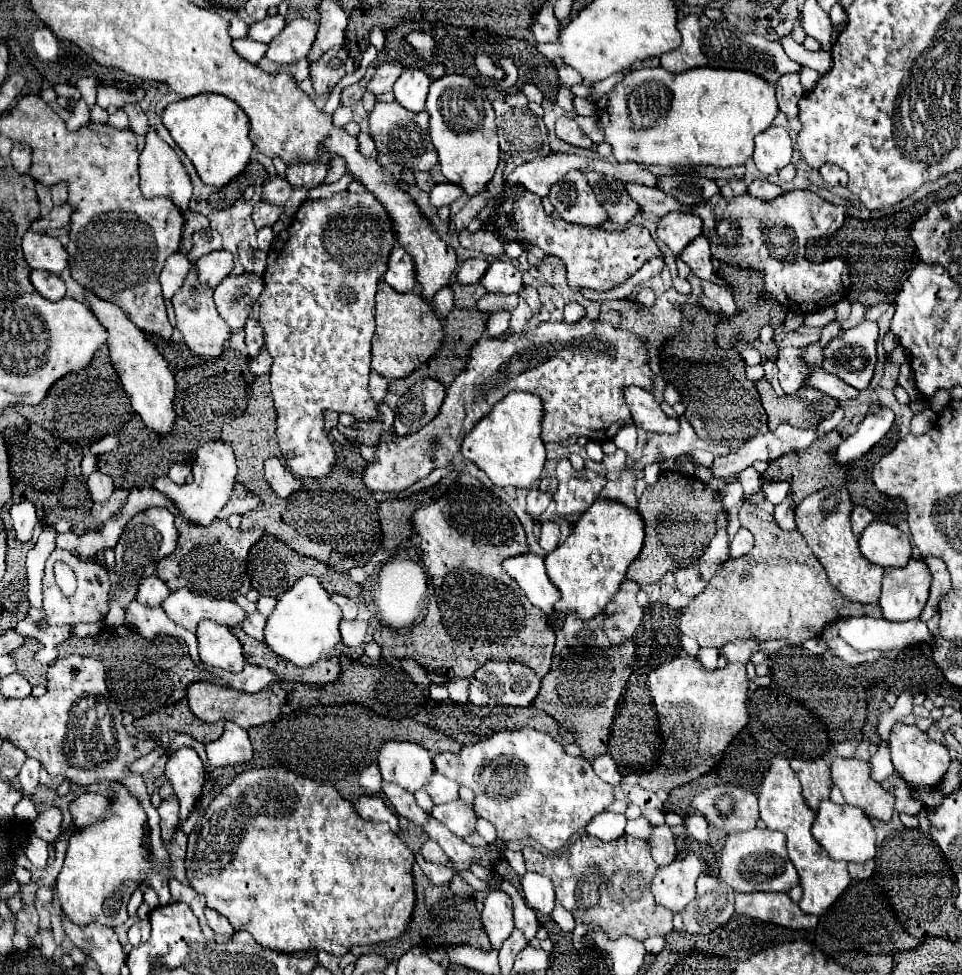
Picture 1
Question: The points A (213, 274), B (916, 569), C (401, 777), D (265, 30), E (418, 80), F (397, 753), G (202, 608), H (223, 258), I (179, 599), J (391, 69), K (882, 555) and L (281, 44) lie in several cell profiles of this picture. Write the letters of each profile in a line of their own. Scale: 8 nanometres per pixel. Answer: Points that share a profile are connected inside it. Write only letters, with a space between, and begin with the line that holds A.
A H
B
C F
D
E
G I
J
K
L

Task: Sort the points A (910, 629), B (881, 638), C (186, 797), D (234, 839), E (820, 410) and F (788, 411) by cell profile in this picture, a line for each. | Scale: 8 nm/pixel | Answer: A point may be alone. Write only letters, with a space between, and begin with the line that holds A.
A B
C
D
E F

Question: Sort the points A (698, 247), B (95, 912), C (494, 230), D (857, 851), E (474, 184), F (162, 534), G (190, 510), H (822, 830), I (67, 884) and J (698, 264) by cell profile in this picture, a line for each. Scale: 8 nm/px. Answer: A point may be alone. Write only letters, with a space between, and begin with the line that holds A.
A J
B I
C
D H
E
F
G

